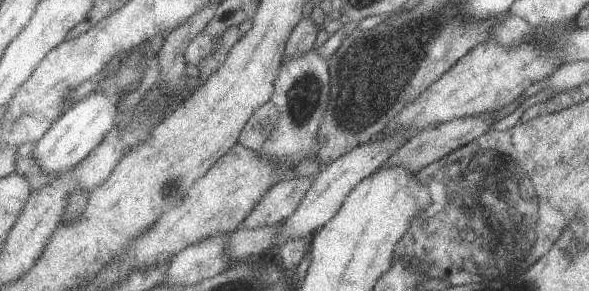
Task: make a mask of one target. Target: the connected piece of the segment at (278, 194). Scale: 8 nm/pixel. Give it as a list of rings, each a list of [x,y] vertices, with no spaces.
[[[307,176],[283,180],[267,192],[267,196],[259,202],[259,206],[242,222],[242,227],[248,229],[263,228],[263,226],[275,226],[279,222],[287,220],[297,212],[297,208],[303,204],[303,198],[315,184],[316,176]]]

